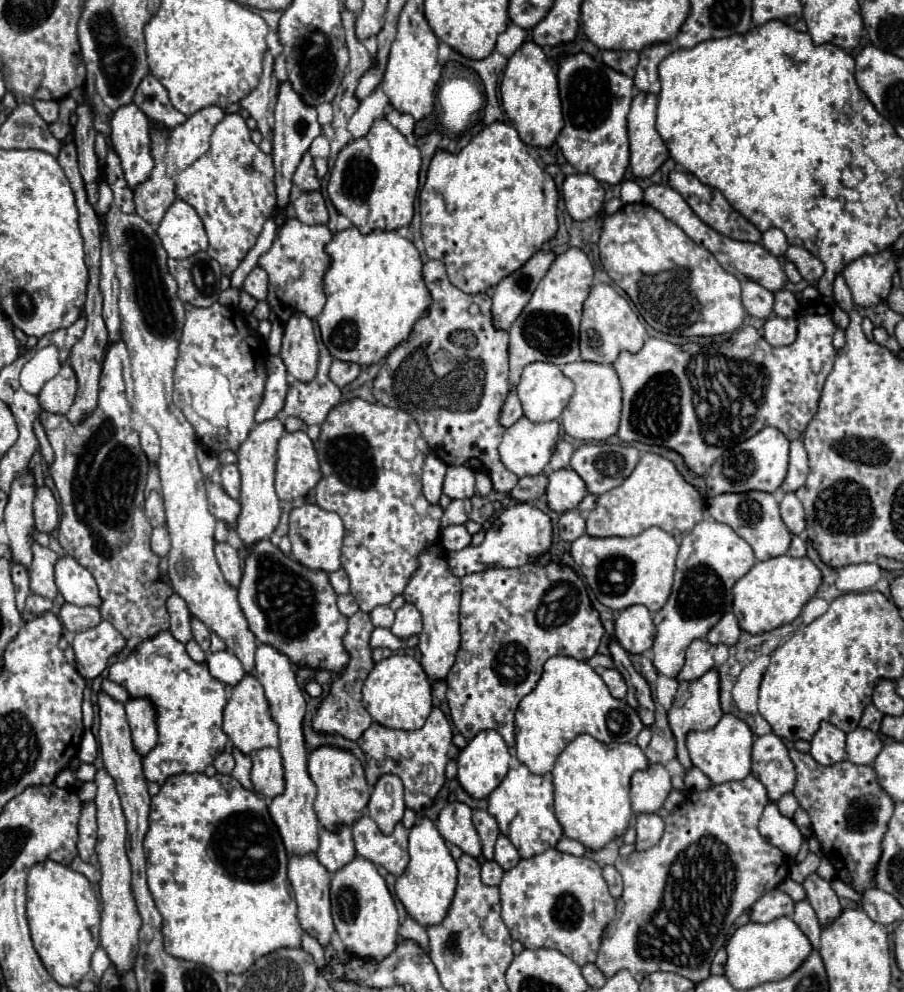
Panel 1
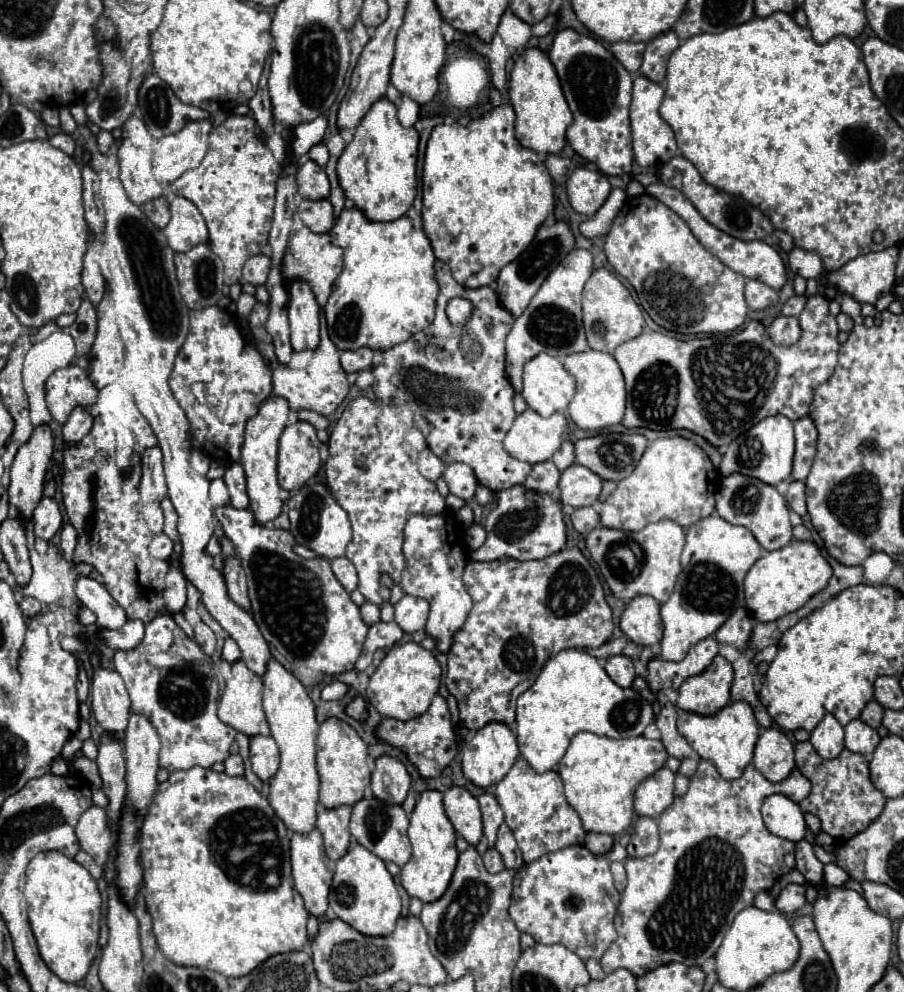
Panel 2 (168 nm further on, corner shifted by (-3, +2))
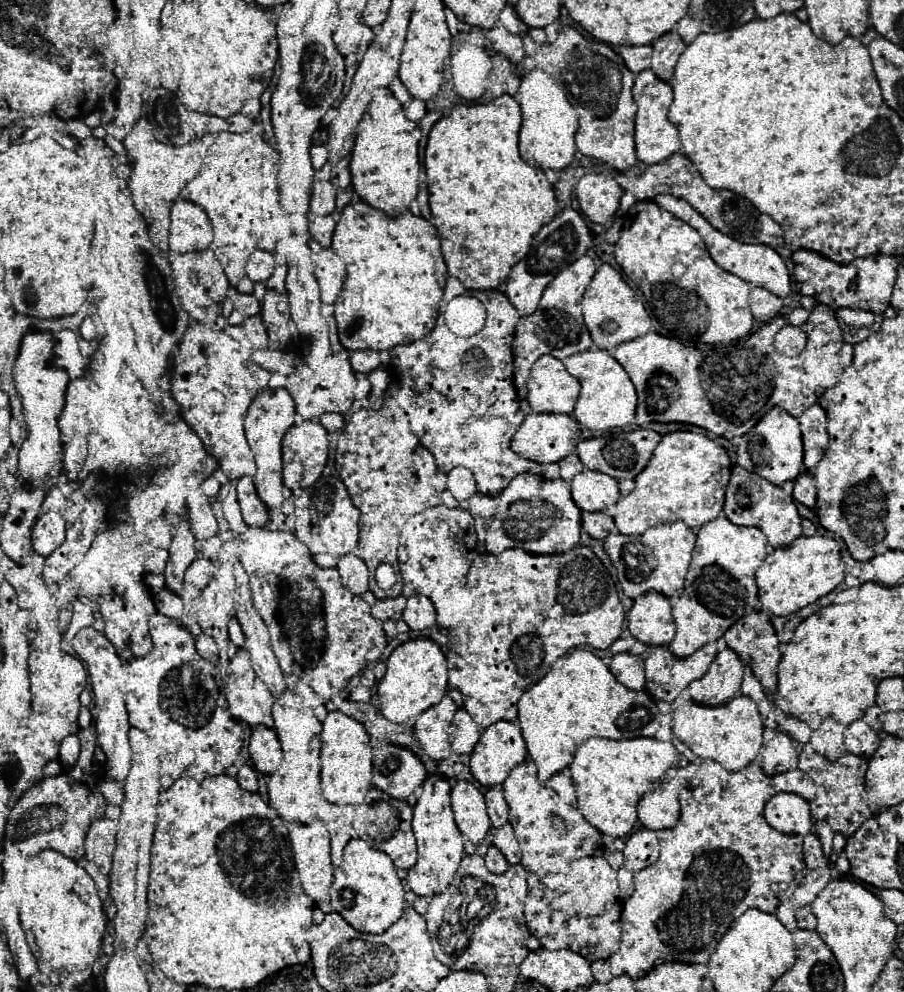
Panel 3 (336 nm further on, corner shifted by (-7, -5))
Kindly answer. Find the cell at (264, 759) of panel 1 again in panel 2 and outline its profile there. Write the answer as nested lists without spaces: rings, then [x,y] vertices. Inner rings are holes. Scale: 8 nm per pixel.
[[[252,736],[250,738],[250,762],[252,770],[260,780],[270,780],[280,766],[280,752],[272,736]]]

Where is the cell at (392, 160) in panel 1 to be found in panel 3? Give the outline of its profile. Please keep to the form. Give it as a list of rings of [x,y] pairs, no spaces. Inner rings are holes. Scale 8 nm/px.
[[[380,89],[372,103],[368,105],[366,115],[358,125],[358,139],[352,151],[350,175],[352,187],[358,197],[378,209],[384,215],[404,215],[410,209],[410,203],[418,197],[418,143],[420,129],[404,117],[400,103],[388,89]]]

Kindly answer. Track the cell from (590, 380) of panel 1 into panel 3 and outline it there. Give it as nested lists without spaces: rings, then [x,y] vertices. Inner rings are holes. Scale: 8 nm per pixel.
[[[590,349],[578,353],[574,357],[564,359],[564,365],[572,377],[576,377],[582,385],[580,399],[576,403],[574,417],[576,421],[592,431],[606,431],[616,427],[626,427],[634,419],[634,387],[626,375],[626,371],[612,359],[612,355],[604,349]]]

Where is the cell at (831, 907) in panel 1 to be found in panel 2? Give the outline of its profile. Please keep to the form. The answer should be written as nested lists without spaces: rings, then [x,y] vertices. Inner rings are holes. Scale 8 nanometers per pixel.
[[[800,840],[796,844],[796,868],[806,876],[812,884],[822,884],[822,868],[824,864],[814,856],[812,844],[806,840]]]

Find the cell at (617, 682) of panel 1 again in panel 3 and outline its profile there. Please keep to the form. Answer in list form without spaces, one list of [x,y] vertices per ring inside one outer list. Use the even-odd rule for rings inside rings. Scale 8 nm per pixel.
[[[620,653],[610,659],[610,671],[614,673],[614,677],[622,685],[626,685],[628,689],[634,689],[634,691],[646,689],[646,677],[644,677],[642,665],[644,665],[644,661],[630,653]]]

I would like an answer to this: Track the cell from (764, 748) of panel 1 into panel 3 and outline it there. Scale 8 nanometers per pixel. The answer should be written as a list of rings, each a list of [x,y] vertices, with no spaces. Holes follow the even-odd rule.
[[[782,731],[774,733],[774,737],[764,743],[760,767],[770,777],[780,775],[790,769],[796,769],[798,767],[798,753],[796,753],[794,741],[788,735],[784,735]]]

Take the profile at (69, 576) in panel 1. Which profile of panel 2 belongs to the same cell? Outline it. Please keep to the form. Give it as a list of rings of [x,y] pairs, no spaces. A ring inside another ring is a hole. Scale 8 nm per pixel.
[[[80,576],[76,580],[76,596],[86,608],[96,614],[98,626],[106,630],[118,630],[126,624],[128,618],[124,608],[108,594],[108,590],[98,580]]]

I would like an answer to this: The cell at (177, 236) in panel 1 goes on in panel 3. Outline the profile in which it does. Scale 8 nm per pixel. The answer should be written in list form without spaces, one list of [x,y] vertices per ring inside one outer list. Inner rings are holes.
[[[178,197],[172,203],[172,213],[170,213],[170,251],[176,253],[188,253],[188,251],[206,251],[214,239],[212,235],[212,223],[206,217],[206,213]]]

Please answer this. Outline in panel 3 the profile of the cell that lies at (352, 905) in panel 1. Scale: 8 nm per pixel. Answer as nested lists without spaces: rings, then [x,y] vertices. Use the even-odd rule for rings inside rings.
[[[352,839],[346,845],[344,859],[336,867],[334,883],[328,891],[332,907],[360,933],[384,933],[404,911],[404,887],[396,875],[396,867],[386,853],[370,849],[366,841]]]

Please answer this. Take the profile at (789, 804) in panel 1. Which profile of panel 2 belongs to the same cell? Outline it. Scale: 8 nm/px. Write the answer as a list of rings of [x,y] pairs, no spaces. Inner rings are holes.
[[[700,760],[696,774],[690,778],[688,792],[684,796],[676,796],[674,804],[658,818],[658,852],[644,858],[628,858],[624,862],[628,884],[614,918],[618,938],[600,960],[606,974],[626,968],[634,976],[642,976],[668,962],[702,966],[710,956],[714,956],[726,930],[732,926],[734,916],[752,906],[758,892],[770,890],[772,884],[796,864],[794,842],[770,834],[762,822],[760,806],[770,794],[784,794],[794,802],[802,802],[810,794],[810,780],[794,768],[790,778],[770,782],[752,764],[746,766],[740,778],[724,780],[710,760]]]

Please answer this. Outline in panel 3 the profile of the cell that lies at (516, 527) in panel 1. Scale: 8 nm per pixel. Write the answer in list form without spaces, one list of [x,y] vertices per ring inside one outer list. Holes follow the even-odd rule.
[[[518,475],[494,499],[496,513],[488,523],[484,549],[498,555],[506,549],[522,549],[534,555],[558,555],[578,545],[580,539],[580,509],[572,503],[568,487],[562,479],[548,481],[548,503],[540,497],[542,479],[536,475]]]

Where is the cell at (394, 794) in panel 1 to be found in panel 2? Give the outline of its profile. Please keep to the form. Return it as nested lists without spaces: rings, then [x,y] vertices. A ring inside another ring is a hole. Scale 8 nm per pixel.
[[[394,756],[376,758],[376,768],[372,772],[372,794],[390,804],[402,804],[410,790],[410,774],[406,766]]]

